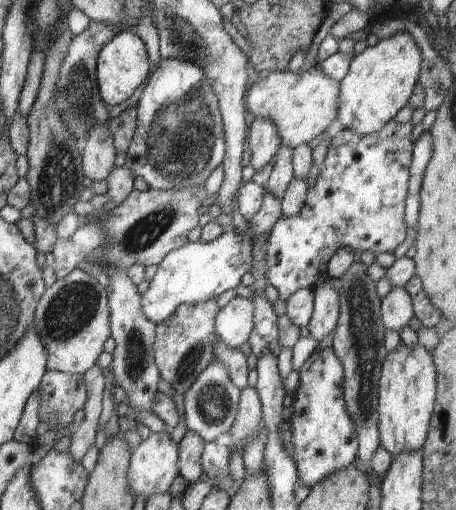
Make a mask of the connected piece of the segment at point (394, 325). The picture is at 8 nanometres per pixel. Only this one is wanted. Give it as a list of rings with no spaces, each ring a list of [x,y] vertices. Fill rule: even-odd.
[[[392,288],[391,292],[381,299],[381,317],[386,330],[398,333],[409,326],[414,316],[411,296],[404,288]]]

